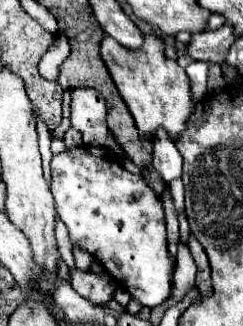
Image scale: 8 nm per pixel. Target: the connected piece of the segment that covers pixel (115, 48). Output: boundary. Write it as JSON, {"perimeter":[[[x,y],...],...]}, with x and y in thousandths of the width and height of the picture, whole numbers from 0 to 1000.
{"perimeter":[[[588,104],[580,147],[523,153],[465,117],[432,110],[416,123],[416,178],[588,417],[630,417],[654,387],[671,387],[695,417],[728,417],[770,393],[770,362],[802,337],[786,264],[761,215],[679,172],[679,129],[663,117]]]}

